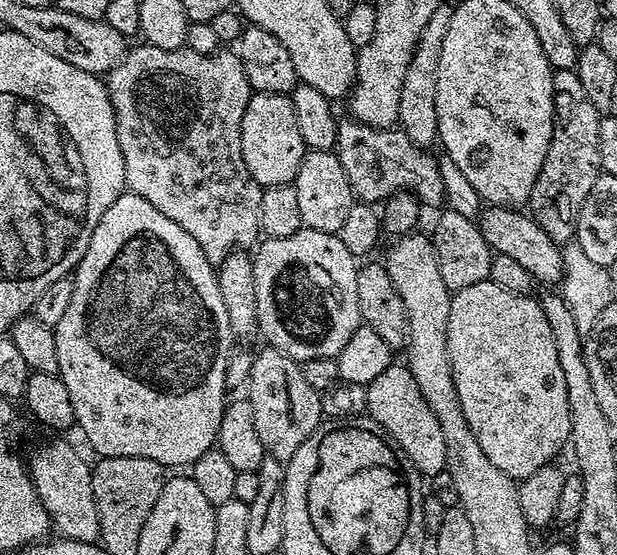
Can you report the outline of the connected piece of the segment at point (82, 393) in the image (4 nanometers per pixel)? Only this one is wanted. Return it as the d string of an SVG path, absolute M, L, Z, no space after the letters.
M125 190L106 210L106 214L98 218L98 226L94 226L94 234L90 234L90 246L86 246L86 254L76 265L72 281L74 294L70 294L70 307L66 309L62 322L58 322L54 331L58 346L58 374L62 382L66 382L70 402L74 402L75 427L84 431L89 446L100 458L137 456L154 458L154 462L165 466L192 465L198 458L202 458L202 454L206 454L206 450L215 445L226 403L226 366L228 357L234 351L234 337L219 290L217 269L206 258L206 254L202 254L202 246L198 246L198 242L194 242L194 238L190 238L190 234L186 234L186 230L182 230L178 222L170 222L170 218L166 218L166 214L160 213L159 210L154 210L154 206L146 202L146 198Z

